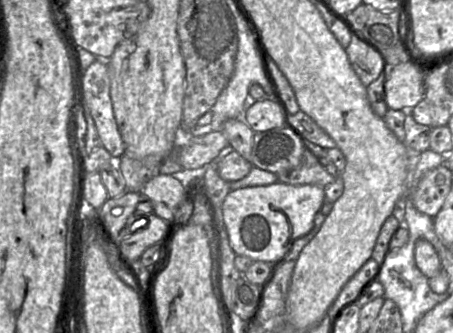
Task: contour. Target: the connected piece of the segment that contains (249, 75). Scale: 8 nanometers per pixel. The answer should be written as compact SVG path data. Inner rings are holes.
M244 25L244 27L239 30L238 49L235 58L234 72L227 85L218 96L213 107L199 118L197 126L210 124L212 121L225 122L228 119L240 117L245 99L249 94L249 86L252 83L260 84L268 97L273 97L276 101L278 101L275 88L265 69L261 54L256 47L251 31L247 25Z

